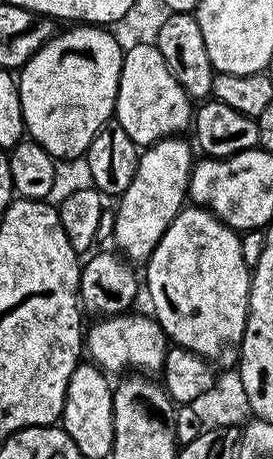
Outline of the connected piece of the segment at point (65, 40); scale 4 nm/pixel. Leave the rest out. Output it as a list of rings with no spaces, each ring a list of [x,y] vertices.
[[[72,25],[69,31],[61,30],[52,36],[52,39],[42,49],[38,49],[38,53],[34,53],[34,57],[30,57],[30,61],[26,61],[23,67],[18,71],[18,82],[20,84],[20,104],[22,105],[22,117],[24,118],[24,129],[27,138],[32,139],[38,145],[42,145],[42,149],[46,149],[46,153],[50,153],[53,159],[63,161],[63,159],[76,159],[87,152],[90,141],[94,141],[94,137],[98,133],[98,129],[102,129],[102,125],[106,125],[113,118],[116,110],[116,98],[118,97],[118,81],[122,73],[122,61],[124,60],[125,48],[120,47],[120,43],[111,35],[111,30],[105,29],[100,25]]]

